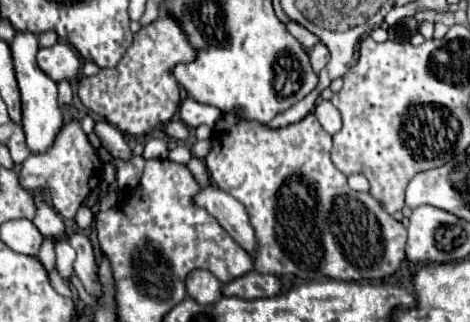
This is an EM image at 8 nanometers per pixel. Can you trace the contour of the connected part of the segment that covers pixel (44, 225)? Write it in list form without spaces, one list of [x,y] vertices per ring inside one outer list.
[[[35,195],[35,203],[37,203],[37,215],[35,215],[33,223],[41,231],[41,235],[47,239],[53,239],[53,241],[63,239],[65,225],[63,225],[63,219],[59,217],[59,213],[53,207],[49,207],[41,195]]]

